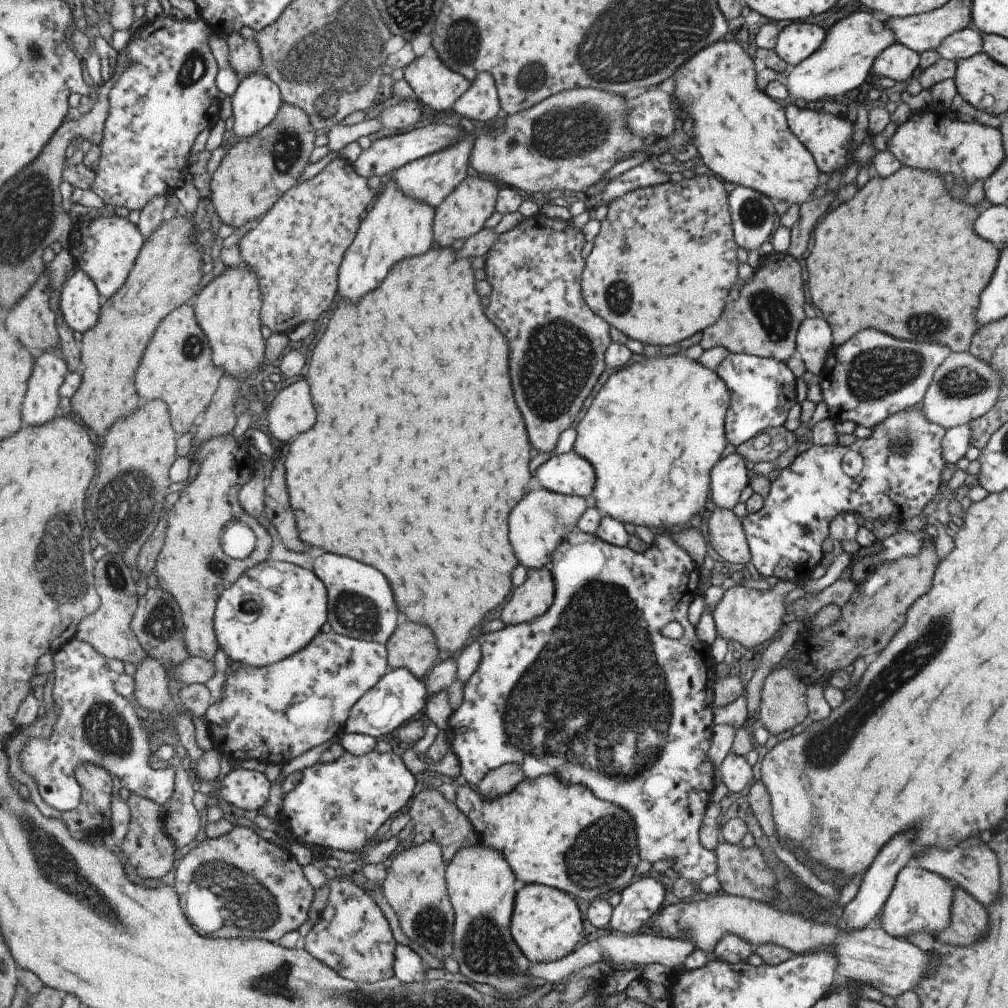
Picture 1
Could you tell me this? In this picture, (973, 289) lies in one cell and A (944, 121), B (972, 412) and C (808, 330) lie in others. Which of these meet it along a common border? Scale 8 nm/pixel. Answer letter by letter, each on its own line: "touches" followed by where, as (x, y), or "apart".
A: touches (922, 171)
B: touches (958, 351)
C: touches (829, 330)

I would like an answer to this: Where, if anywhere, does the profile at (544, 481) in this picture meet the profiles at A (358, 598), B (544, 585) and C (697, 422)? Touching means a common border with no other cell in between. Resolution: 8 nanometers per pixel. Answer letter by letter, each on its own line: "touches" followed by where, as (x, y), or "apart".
A: apart
B: apart
C: touches (590, 467)

